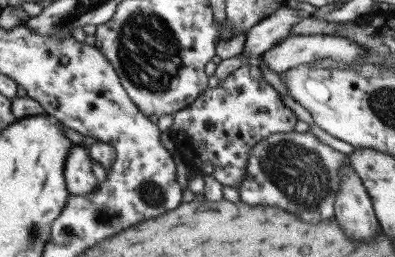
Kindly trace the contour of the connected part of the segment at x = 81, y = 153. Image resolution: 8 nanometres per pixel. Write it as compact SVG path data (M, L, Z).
M84 145L70 148L64 163L64 178L70 194L84 195L96 188L98 181L91 169L91 158Z

